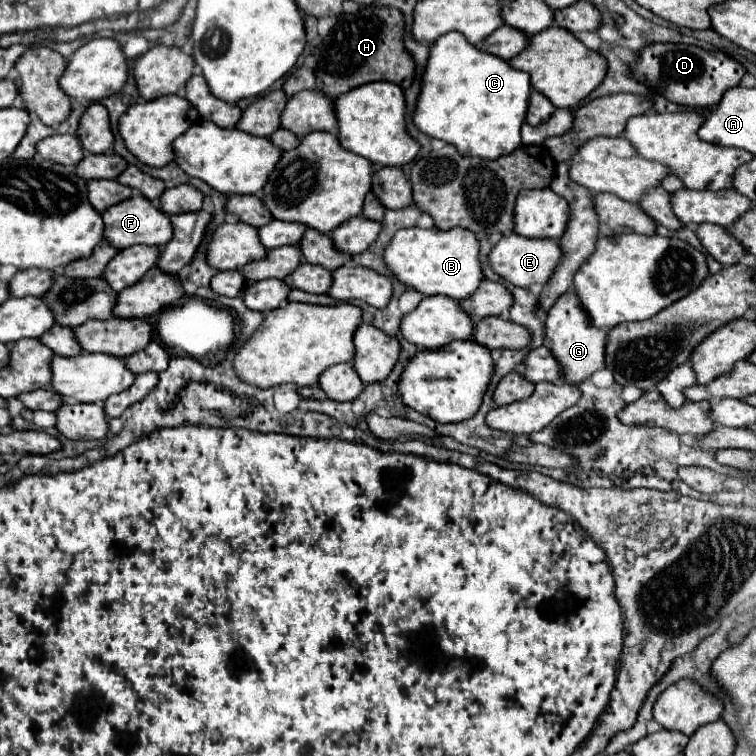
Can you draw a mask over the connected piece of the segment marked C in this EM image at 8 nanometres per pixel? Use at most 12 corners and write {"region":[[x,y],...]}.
{"region":[[458,31],[428,53],[412,123],[462,155],[516,151],[530,75]]}

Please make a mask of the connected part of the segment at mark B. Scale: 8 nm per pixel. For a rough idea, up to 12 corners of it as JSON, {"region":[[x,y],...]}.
{"region":[[400,229],[392,277],[462,301],[482,283],[470,231]]}

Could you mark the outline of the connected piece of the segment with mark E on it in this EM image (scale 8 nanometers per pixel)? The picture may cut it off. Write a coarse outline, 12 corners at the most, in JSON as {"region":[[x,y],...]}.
{"region":[[504,235],[490,269],[516,287],[544,285],[562,249],[554,239]]}

